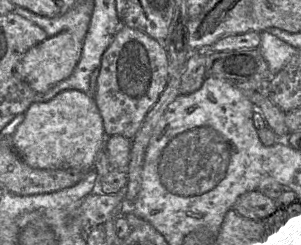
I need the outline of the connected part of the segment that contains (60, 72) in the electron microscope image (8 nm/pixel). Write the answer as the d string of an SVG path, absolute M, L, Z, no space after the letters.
M64 31L34 45L25 52L16 65L16 74L36 94L43 94L58 82L68 78L75 69L82 54L82 44L74 33Z

